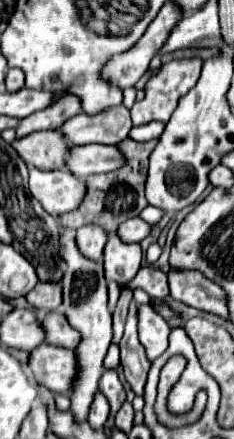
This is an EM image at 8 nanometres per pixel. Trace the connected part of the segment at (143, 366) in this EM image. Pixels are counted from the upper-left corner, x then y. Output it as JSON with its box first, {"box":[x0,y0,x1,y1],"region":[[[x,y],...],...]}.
{"box":[119,301,149,395],"region":[[[131,301],[129,307],[129,317],[125,323],[125,333],[123,339],[119,341],[121,347],[121,365],[127,383],[131,385],[135,395],[143,395],[143,387],[147,381],[147,371],[149,371],[149,359],[145,357],[145,349],[141,347],[137,339],[137,305]]]}

